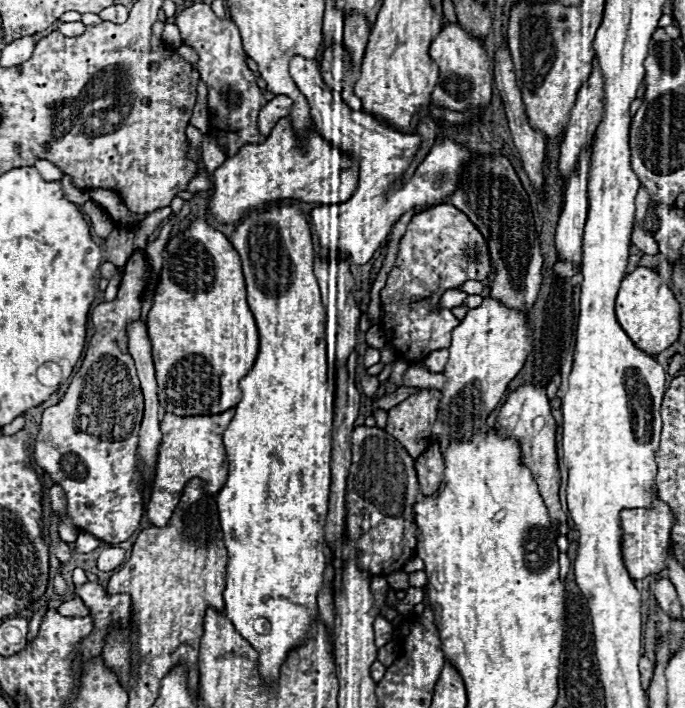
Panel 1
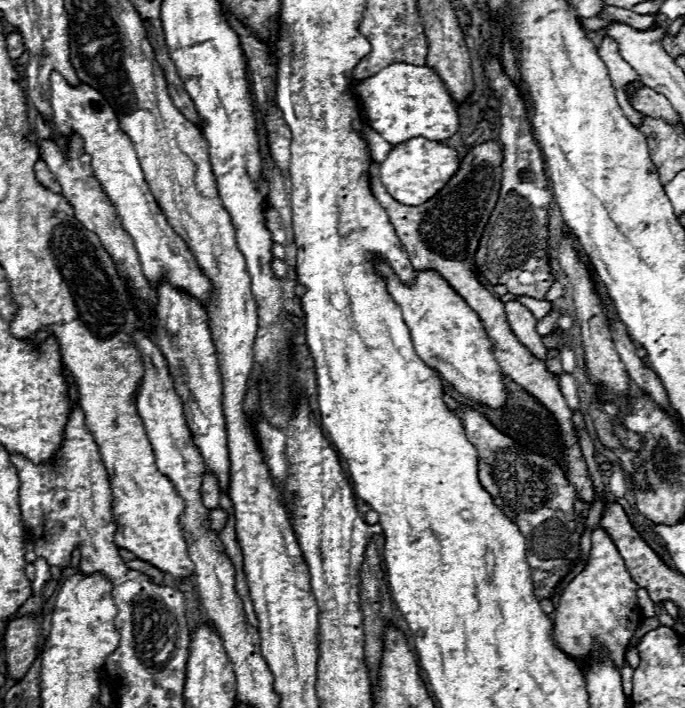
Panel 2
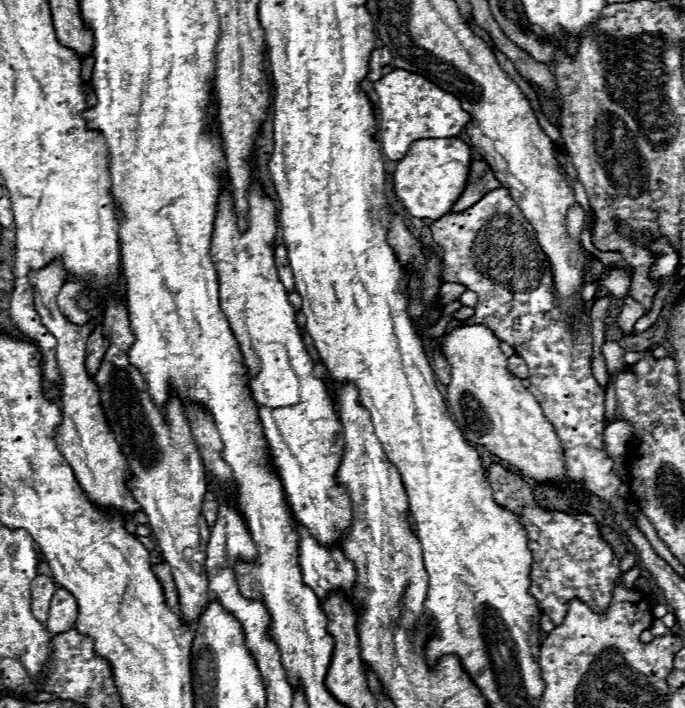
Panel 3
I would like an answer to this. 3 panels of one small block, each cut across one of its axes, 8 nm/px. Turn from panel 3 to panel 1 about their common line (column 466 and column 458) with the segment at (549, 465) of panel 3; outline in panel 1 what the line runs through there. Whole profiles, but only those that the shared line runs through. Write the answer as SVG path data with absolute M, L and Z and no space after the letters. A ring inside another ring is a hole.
M484 298L482 306L468 310L466 318L452 330L452 346L448 350L450 350L450 358L442 372L446 376L446 388L442 390L442 396L440 396L440 410L438 410L438 418L434 422L434 426L432 426L432 434L438 440L444 440L444 438L462 440L462 438L468 438L474 432L478 432L482 426L486 426L488 414L498 406L498 402L502 400L502 396L508 390L508 384L522 370L524 360L530 352L528 318L516 310L508 310L506 306L502 306L500 302L496 302L492 298Z

